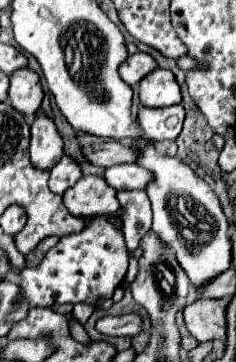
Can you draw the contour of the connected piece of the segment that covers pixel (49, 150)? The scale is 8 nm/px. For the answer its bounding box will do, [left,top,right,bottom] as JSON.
[31,111,63,169]

